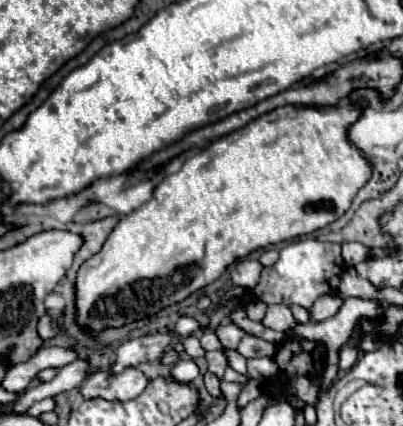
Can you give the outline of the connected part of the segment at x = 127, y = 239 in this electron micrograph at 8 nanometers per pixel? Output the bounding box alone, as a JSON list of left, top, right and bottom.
[76,105,370,331]

